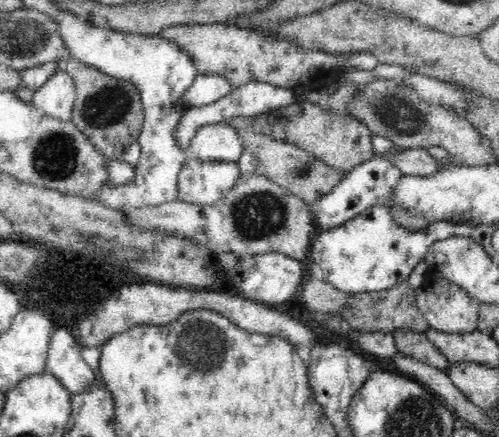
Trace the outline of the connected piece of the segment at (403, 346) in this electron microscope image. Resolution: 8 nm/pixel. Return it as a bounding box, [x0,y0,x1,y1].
[392,328,451,371]

